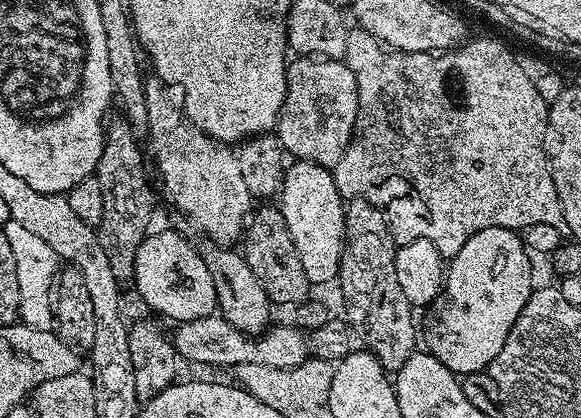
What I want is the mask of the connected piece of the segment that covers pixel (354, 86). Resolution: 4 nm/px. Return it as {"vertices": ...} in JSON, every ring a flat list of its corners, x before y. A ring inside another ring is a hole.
{"vertices":[[300,56,289,65,288,92,280,110,278,137,293,159,336,167,352,139,357,116,358,84,347,62,339,58]]}

